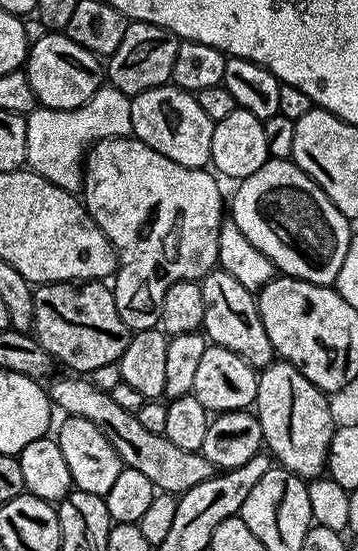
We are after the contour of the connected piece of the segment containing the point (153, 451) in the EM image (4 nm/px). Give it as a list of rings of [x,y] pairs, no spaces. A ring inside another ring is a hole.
[[[64,374],[50,384],[50,399],[62,413],[78,418],[86,418],[92,422],[99,431],[106,436],[106,441],[117,451],[120,459],[129,468],[139,470],[150,478],[150,482],[161,493],[182,494],[198,482],[206,482],[214,474],[211,462],[198,452],[182,450],[174,446],[174,442],[167,440],[164,435],[150,433],[140,423],[137,413],[130,410],[122,410],[111,397],[110,392],[104,392],[98,386],[92,384],[91,379],[80,374]]]

